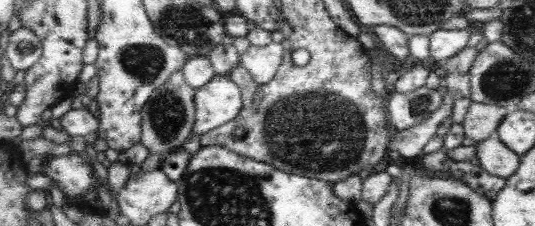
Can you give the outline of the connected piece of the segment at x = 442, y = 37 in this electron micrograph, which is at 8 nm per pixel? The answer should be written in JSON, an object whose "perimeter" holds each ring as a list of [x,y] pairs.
{"perimeter":[[[441,28],[428,36],[430,56],[437,62],[445,61],[474,42],[469,31],[464,28]]]}

